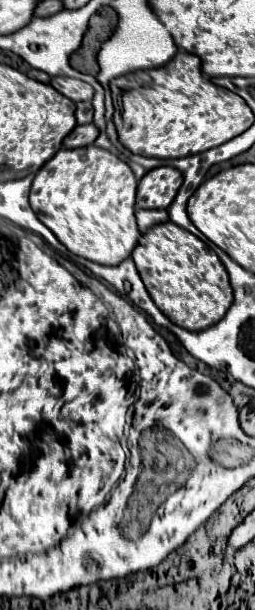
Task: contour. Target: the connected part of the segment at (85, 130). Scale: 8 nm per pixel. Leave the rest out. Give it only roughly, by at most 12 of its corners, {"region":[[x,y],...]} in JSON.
{"region":[[94,124],[76,126],[64,148],[82,148],[98,138]]}

